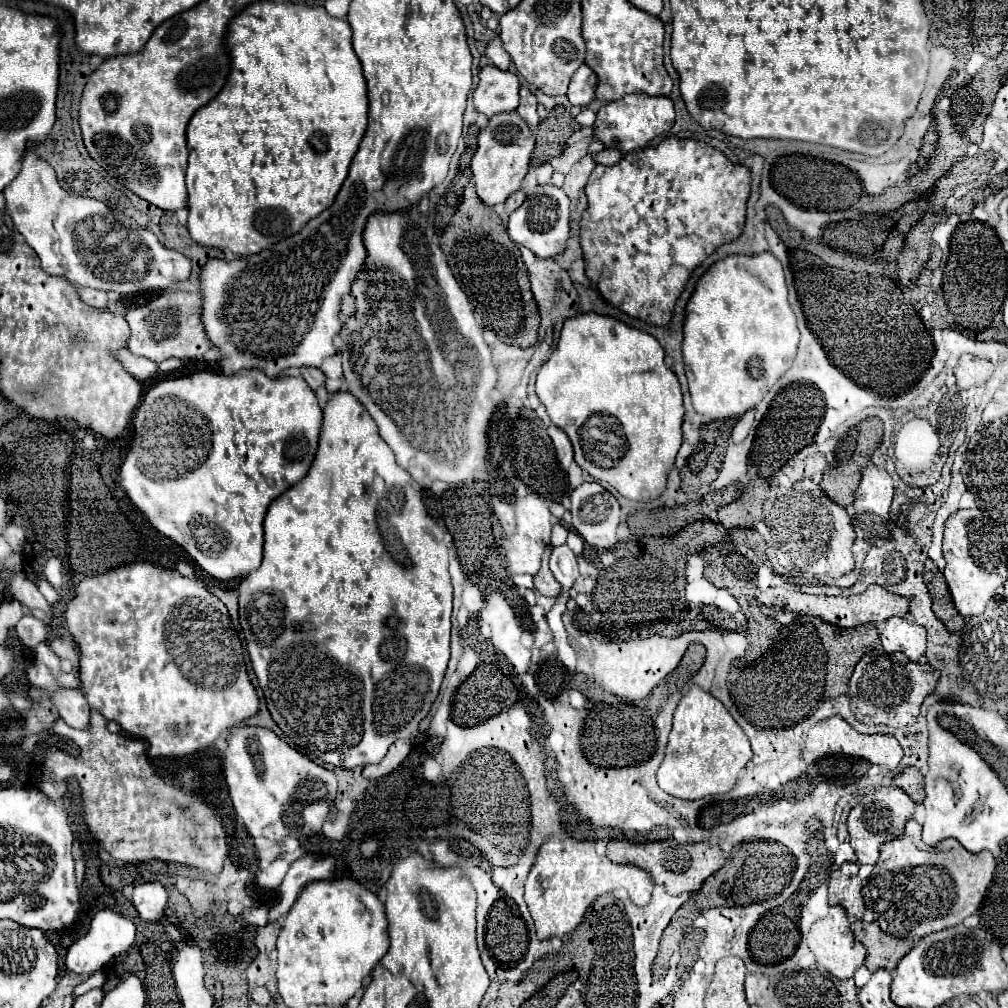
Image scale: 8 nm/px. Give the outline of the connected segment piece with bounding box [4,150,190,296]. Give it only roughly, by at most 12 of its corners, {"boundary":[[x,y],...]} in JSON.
{"boundary":[[32,150],[6,212],[42,270],[128,296],[190,260]]}

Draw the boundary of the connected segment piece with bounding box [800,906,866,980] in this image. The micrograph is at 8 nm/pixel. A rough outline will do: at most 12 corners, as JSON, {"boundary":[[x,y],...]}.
{"boundary":[[844,910],[802,920],[804,948],[840,980],[864,964],[866,948],[848,932]]}

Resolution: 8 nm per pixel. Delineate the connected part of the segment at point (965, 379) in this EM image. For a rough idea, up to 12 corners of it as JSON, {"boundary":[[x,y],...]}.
{"boundary":[[964,354],[954,370],[960,388],[984,384],[990,360]]}

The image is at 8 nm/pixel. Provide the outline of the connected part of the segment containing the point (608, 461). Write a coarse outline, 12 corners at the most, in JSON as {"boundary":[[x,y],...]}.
{"boundary":[[564,320],[536,392],[574,460],[662,494],[678,378],[654,336]]}

